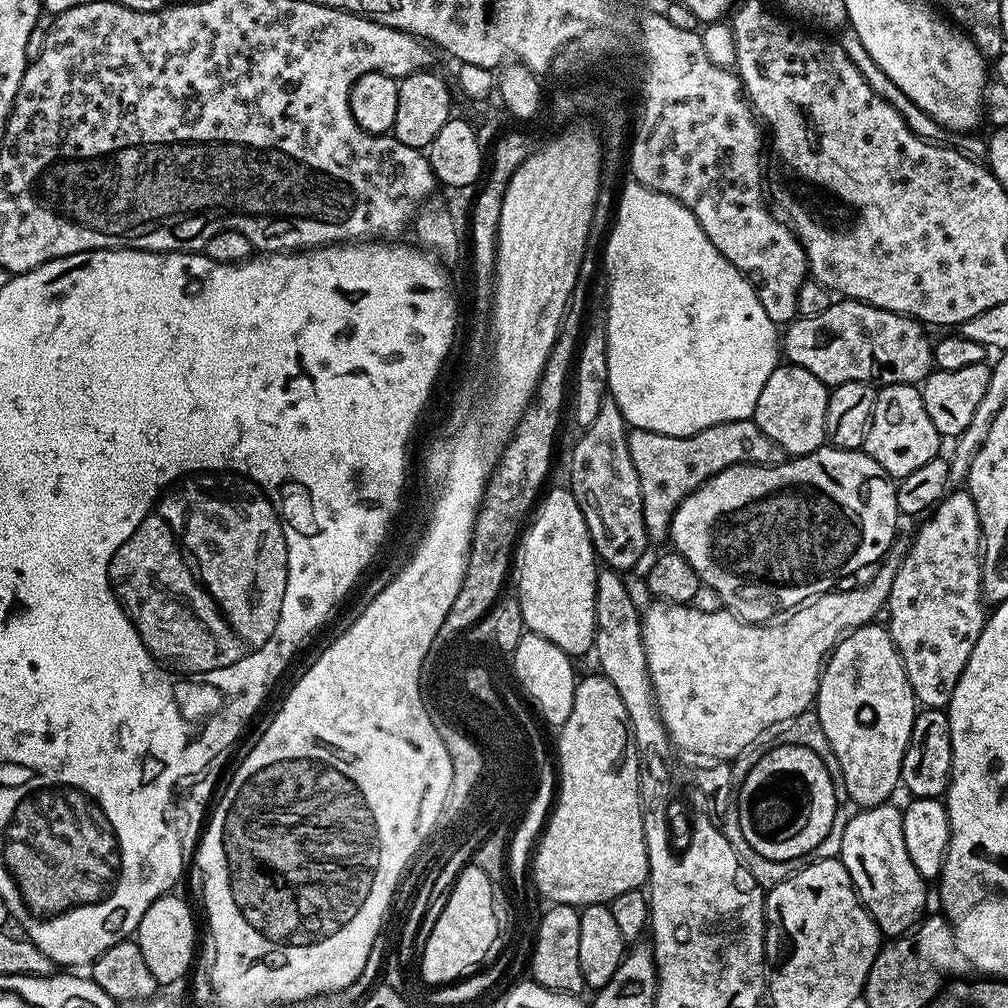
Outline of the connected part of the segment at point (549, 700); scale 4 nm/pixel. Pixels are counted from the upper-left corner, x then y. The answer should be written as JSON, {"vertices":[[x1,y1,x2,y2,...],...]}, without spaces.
{"vertices":[[525,634,518,642,517,648,510,654,510,660,512,660,512,672,516,675,515,683,519,691,530,701,539,719,545,725,564,724,566,718,570,718,570,710,574,706,574,690,578,679,578,673,572,669,573,657,567,656,558,646,554,646,554,642,546,638]]}

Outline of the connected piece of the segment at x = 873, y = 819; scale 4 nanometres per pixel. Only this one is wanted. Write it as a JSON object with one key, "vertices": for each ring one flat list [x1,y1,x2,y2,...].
{"vertices":[[895,803,879,804,873,808,861,808,853,811,846,822,846,830,842,830,842,846,838,858,846,866,856,895,860,903,872,915,872,920,880,927,885,937,895,938,912,931,925,915,924,903,928,900,929,885,914,870,914,862,910,862,910,854,906,854,906,838,902,838,902,811,895,808]]}

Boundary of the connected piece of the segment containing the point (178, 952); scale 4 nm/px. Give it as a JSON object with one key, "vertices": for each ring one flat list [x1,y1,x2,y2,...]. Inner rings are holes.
{"vertices":[[177,894,160,896,142,914,142,922,136,928,134,941,141,948,146,960,146,967,156,979,157,985,172,984,189,975,198,951,198,933,196,924,192,921,192,912,188,904]]}

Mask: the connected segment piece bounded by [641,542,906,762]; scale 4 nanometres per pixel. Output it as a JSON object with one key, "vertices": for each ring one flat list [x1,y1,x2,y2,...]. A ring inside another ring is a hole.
{"vertices":[[893,543,888,555,879,561,876,577,869,584,861,583,849,593,824,592,799,605,789,615,793,616,781,624,749,624,727,610,707,613,686,604,652,603,642,614,641,636,652,683,652,697,673,745,681,753,697,752,700,756,712,756,708,758,716,762,728,762,757,743,767,728,772,730,785,725,793,716,811,709,820,688,820,674,826,657,845,633,873,623,879,617,876,615,885,611,890,586,905,551,903,543]]}

